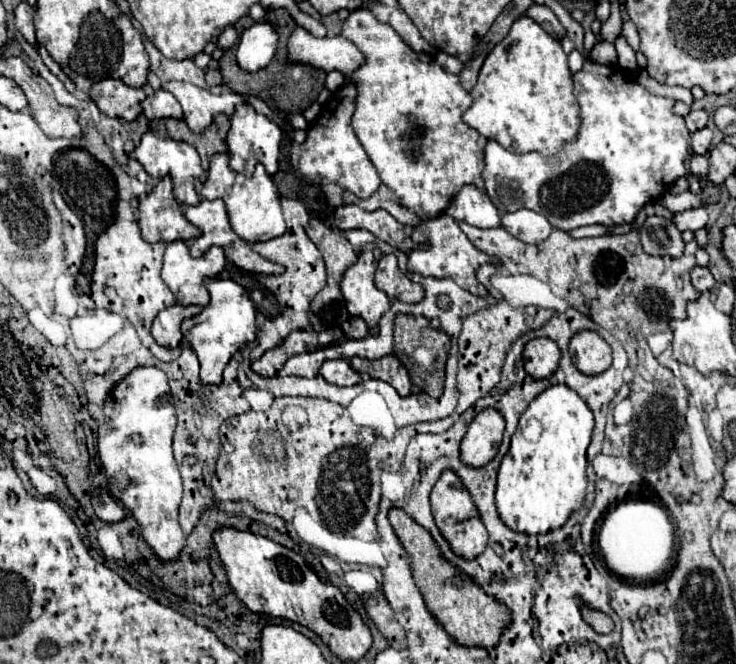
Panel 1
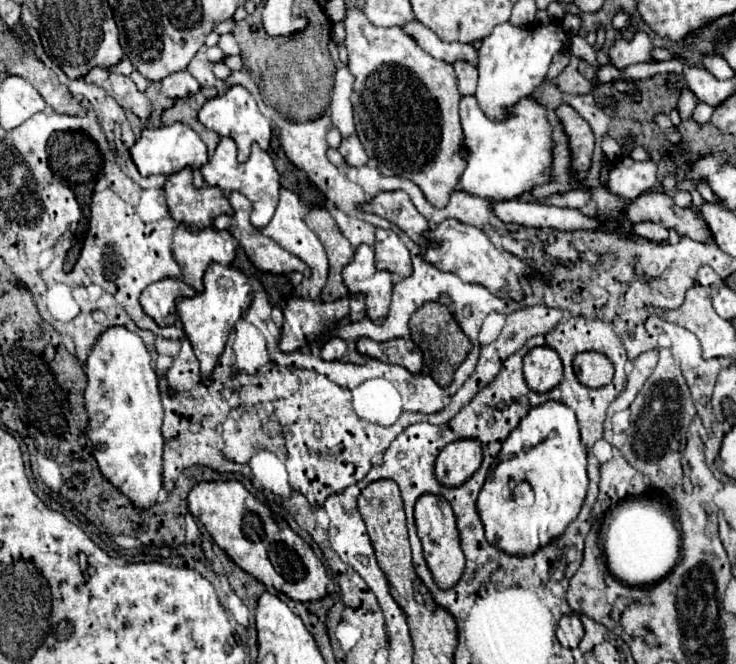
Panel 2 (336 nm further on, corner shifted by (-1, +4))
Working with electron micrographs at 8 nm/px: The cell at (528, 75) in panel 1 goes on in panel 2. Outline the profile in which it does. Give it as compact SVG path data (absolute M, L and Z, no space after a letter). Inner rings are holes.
M509 22L497 24L493 32L483 38L479 48L479 82L475 98L479 100L479 106L485 110L485 114L491 118L501 118L505 116L503 110L507 106L513 106L519 98L529 96L531 90L545 80L551 58L561 52L567 42L569 36L561 22L551 22L547 26L535 24L529 30L517 28Z

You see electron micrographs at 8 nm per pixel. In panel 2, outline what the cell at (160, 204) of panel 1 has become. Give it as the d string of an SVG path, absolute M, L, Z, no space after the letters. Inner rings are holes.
M183 168L171 174L165 184L165 196L171 216L177 222L187 224L191 230L203 230L213 224L219 214L233 214L233 208L217 186L193 186L193 170Z

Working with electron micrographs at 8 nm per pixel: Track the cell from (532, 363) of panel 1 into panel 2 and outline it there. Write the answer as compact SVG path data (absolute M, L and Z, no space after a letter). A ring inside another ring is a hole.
M547 346L533 348L525 356L525 380L533 392L549 392L563 380L563 364L555 350Z

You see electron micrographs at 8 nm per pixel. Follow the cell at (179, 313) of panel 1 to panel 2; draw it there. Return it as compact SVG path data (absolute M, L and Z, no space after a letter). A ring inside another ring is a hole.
M163 278L155 284L149 284L141 292L141 306L143 310L159 324L159 326L171 326L177 320L175 300L183 296L195 296L195 290L187 286L179 278Z

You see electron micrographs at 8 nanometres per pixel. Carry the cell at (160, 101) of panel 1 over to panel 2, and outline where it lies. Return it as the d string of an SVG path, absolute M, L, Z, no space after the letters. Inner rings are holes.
M187 70L173 72L161 80L161 92L169 98L183 98L197 90L199 90L199 82Z

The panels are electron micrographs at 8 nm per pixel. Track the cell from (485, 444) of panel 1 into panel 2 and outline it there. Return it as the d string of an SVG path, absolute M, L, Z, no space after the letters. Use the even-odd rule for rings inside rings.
M455 440L439 452L435 460L435 478L447 488L461 486L477 472L481 460L483 454L477 440Z

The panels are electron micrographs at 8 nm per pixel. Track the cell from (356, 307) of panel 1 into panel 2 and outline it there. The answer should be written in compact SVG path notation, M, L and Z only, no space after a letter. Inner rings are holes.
M361 244L355 250L353 260L343 268L343 282L349 292L365 294L367 304L367 318L375 324L381 324L387 318L389 304L391 304L391 272L379 272L373 260L373 248Z

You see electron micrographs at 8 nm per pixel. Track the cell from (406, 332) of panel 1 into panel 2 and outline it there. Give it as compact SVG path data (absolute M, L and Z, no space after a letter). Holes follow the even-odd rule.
M427 302L423 304L413 316L411 316L411 340L421 348L423 352L423 360L427 366L427 372L433 376L433 380L441 386L447 388L453 380L455 370L459 368L459 364L465 360L465 356L471 350L471 340L465 336L465 332L459 328L459 324L455 322L453 314L449 312L447 306L439 304L439 302Z

